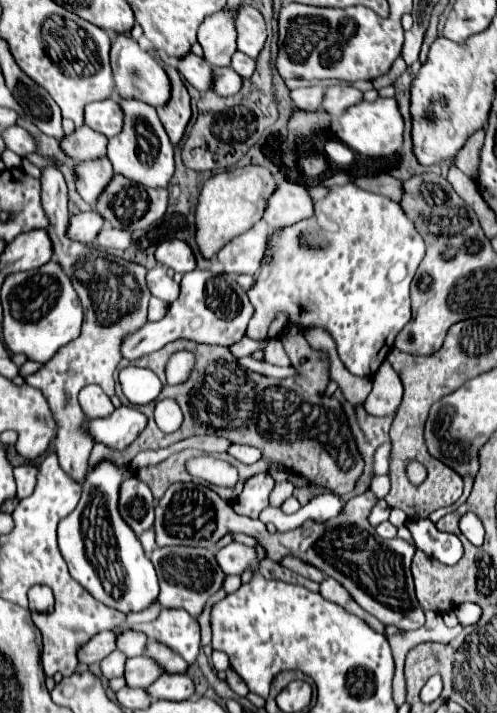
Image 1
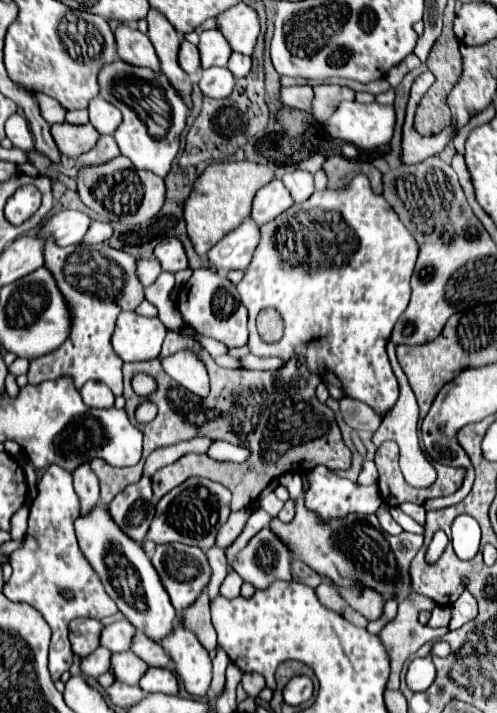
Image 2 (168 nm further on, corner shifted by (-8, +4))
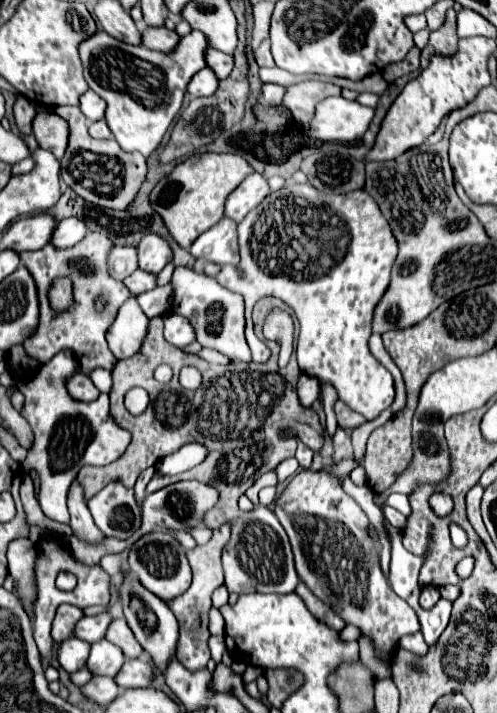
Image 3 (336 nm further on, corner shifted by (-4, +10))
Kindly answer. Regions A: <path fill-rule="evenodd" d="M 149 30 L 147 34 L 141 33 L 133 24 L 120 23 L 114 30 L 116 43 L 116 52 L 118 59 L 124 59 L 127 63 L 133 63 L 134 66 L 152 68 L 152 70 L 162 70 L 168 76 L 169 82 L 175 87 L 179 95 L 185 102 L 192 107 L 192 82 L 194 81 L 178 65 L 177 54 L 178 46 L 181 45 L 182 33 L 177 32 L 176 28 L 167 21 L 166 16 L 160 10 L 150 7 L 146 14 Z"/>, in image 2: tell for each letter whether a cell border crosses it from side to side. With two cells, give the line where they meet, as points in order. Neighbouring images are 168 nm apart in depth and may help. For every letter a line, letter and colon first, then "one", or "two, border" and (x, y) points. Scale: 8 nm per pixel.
A: two, border (146, 34), (154, 48), (160, 68)

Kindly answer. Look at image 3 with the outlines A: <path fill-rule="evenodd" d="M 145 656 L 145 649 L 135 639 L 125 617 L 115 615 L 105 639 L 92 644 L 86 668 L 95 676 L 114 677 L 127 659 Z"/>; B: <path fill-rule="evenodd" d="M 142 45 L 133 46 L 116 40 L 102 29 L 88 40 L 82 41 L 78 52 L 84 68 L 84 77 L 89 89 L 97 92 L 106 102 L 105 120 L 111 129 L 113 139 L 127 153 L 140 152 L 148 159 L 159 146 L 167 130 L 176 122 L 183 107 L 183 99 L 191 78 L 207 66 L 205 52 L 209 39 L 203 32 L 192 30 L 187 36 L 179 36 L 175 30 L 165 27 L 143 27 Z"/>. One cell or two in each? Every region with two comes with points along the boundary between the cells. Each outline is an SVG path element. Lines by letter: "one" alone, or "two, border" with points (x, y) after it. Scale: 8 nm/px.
A: two, border (105, 639), (114, 643), (128, 658)
B: two, border (181, 37), (177, 45), (170, 52), (156, 51), (142, 44)

